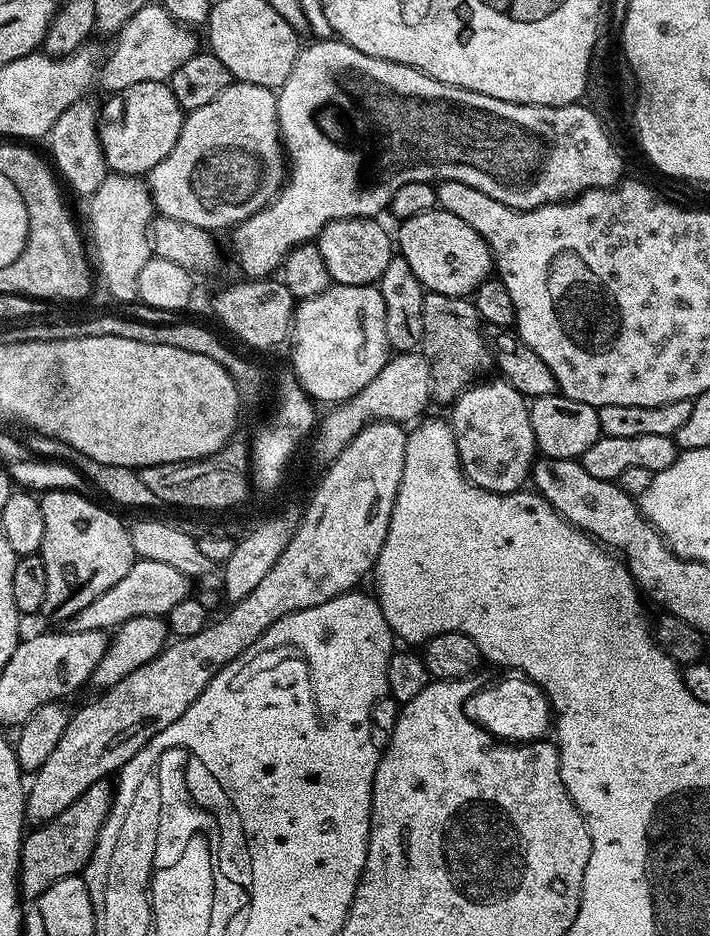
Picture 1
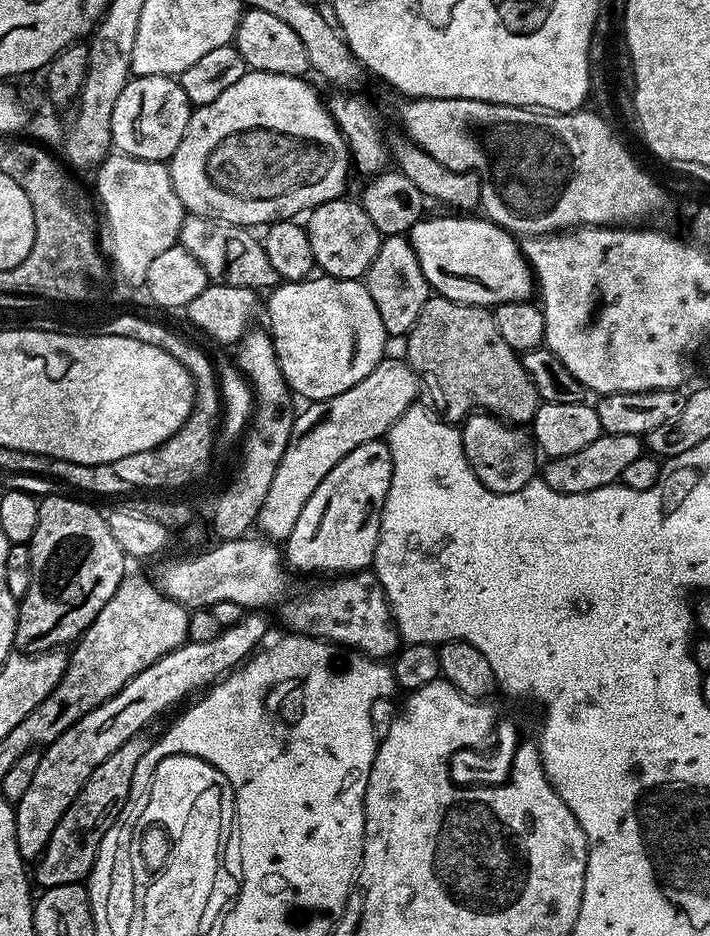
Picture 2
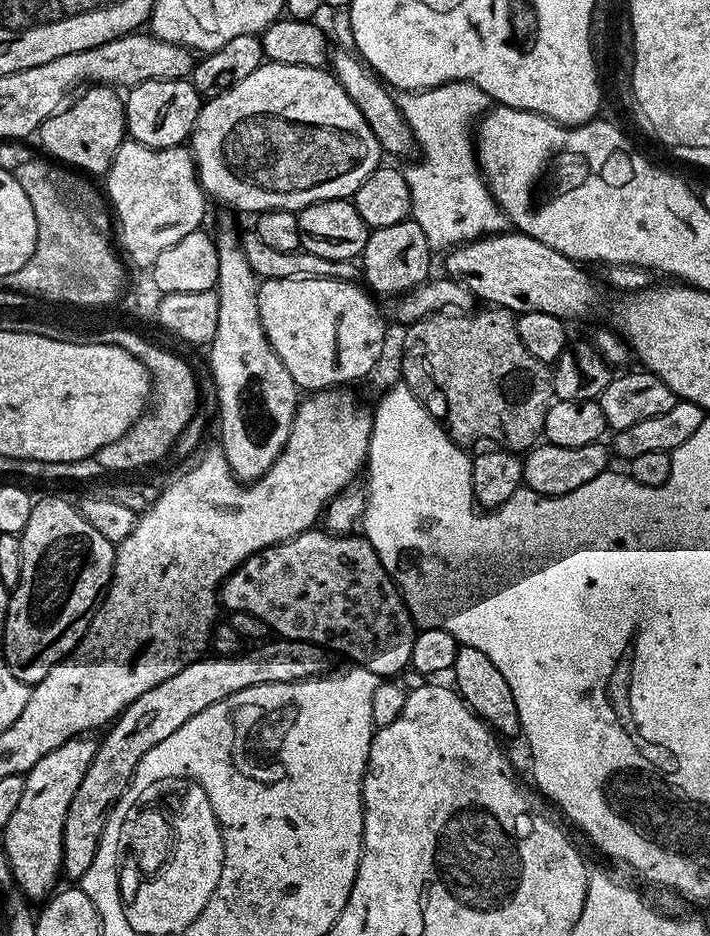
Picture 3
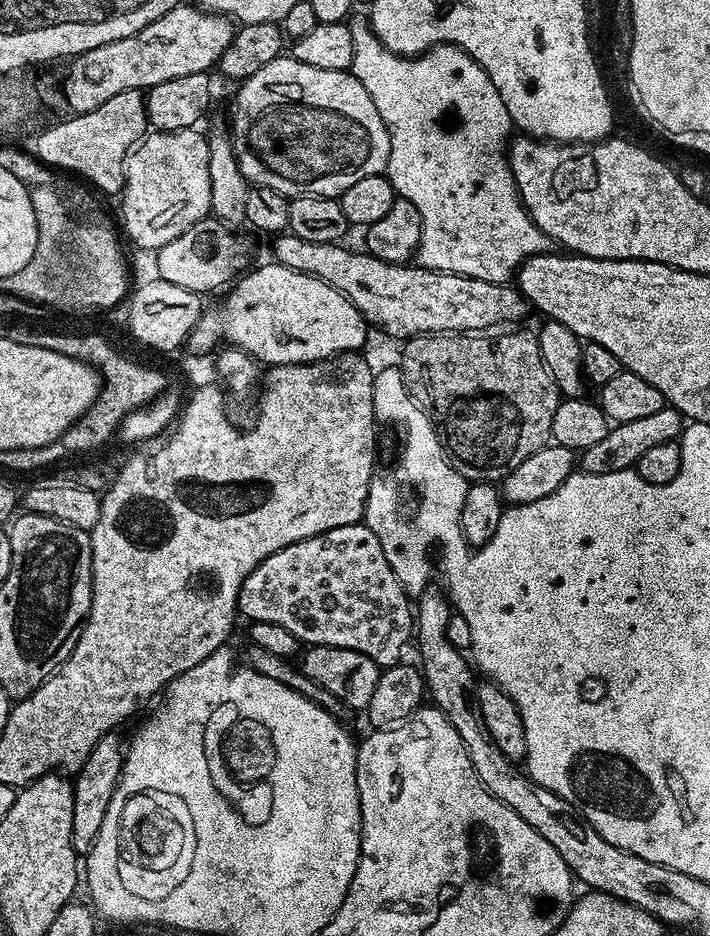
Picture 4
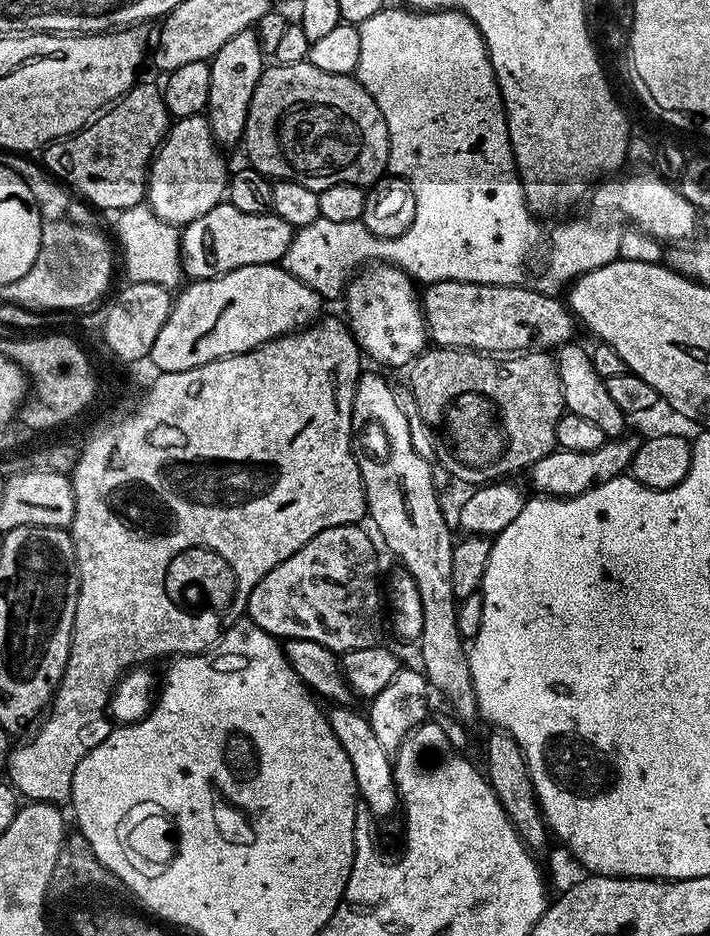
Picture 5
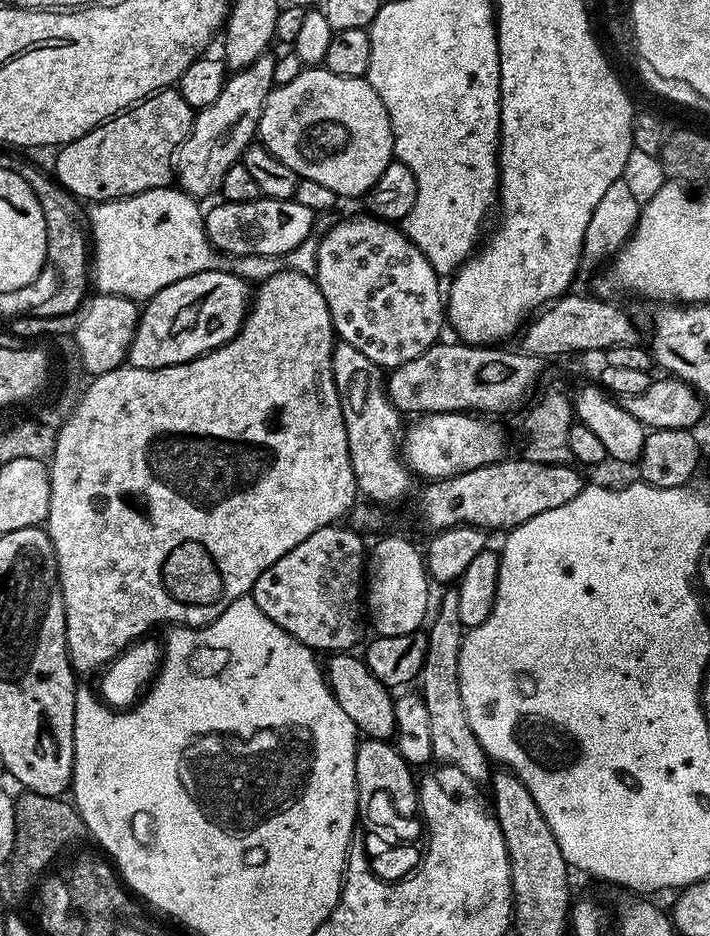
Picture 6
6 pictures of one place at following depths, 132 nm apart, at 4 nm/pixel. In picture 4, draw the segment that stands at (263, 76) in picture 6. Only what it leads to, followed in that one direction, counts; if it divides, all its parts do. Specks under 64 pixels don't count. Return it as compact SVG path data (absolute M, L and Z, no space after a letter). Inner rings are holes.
M199 127L173 132L152 130L128 153L128 161L124 163L124 201L120 204L120 212L124 215L124 228L135 247L159 250L211 213L210 150L207 135L200 131Z

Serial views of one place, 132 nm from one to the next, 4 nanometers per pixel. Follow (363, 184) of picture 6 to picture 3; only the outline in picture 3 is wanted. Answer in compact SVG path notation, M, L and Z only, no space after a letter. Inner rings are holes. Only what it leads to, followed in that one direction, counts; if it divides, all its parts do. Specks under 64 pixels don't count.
M271 62L261 64L258 70L254 70L254 74L242 78L242 82L230 86L230 90L205 99L201 103L196 125L192 127L190 151L196 163L196 176L200 179L200 186L204 189L205 197L212 199L213 196L220 204L237 208L240 212L252 212L251 214L269 212L275 208L285 208L288 212L296 212L310 206L315 200L349 199L358 190L358 186L366 182L368 175L382 164L380 160L382 149L378 138L374 138L374 130L370 130L370 122L362 118L362 110L354 106L350 94L346 94L346 90L336 81L331 71L324 68L307 68L306 66L290 66Z

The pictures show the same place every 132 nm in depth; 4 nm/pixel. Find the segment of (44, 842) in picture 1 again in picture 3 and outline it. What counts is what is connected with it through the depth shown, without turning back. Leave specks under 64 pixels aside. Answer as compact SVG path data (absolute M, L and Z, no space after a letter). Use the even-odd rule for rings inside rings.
M268 638L249 648L252 648L249 652L248 649L242 650L237 656L205 654L190 662L190 666L178 670L174 678L166 678L166 682L158 682L154 690L146 690L142 698L134 698L134 702L130 702L130 706L126 706L126 710L112 721L103 733L105 736L99 737L94 762L90 762L90 770L86 770L82 777L78 791L70 801L70 810L66 810L60 863L65 881L79 882L86 870L90 870L90 862L94 862L94 854L98 854L102 830L125 799L134 770L138 762L142 762L142 754L146 754L146 750L158 746L162 738L170 738L174 730L186 726L186 722L190 722L194 714L202 714L206 706L214 706L214 702L222 702L222 698L230 698L230 694L238 690L278 682L312 680L323 677L330 668L329 649L314 642Z

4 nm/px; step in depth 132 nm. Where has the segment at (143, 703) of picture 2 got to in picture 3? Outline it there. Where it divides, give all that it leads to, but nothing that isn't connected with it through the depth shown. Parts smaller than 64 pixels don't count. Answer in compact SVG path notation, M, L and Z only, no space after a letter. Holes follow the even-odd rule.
M77 738L50 750L24 776L24 789L18 807L14 810L10 822L2 829L6 854L16 887L25 897L47 897L57 887L56 879L61 879L62 830L66 822L66 810L70 810L70 801L78 791L78 785L90 762L94 762L97 741L92 738Z

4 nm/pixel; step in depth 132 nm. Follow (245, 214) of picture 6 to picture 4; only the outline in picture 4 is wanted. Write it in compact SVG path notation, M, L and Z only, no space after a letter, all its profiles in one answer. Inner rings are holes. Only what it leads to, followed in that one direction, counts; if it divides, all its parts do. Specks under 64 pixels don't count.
M215 218L199 220L158 250L160 279L182 286L182 290L207 294L223 284L231 285L249 267L248 244L227 224Z

